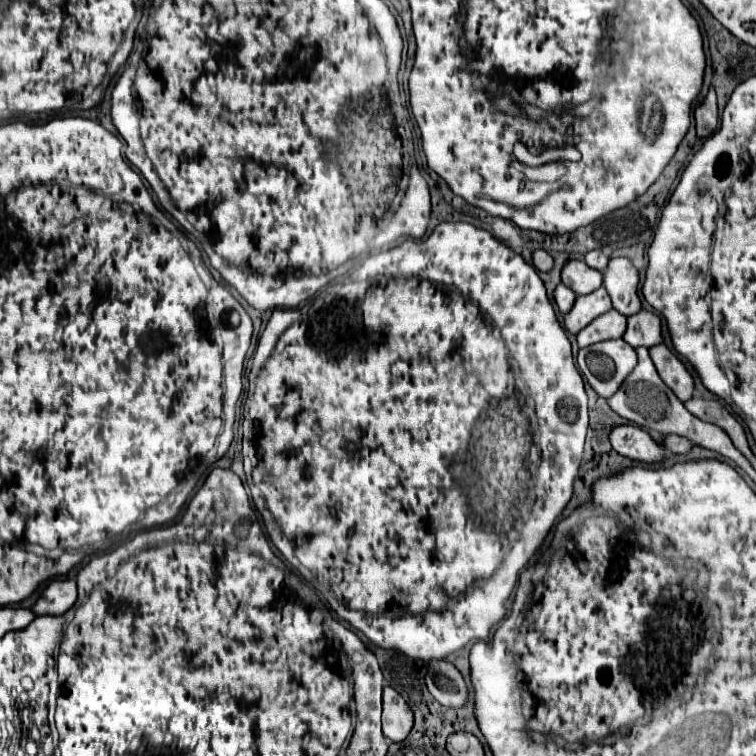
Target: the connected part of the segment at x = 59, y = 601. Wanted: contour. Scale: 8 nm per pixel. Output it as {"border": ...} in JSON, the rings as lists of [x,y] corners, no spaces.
{"border":[[[55,579],[49,583],[41,597],[31,605],[35,615],[63,615],[77,599],[77,587],[73,579]]]}

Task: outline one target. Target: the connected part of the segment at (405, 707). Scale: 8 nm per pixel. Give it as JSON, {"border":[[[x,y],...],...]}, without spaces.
{"border":[[[391,687],[383,689],[383,735],[401,743],[413,729],[413,711],[409,703]]]}

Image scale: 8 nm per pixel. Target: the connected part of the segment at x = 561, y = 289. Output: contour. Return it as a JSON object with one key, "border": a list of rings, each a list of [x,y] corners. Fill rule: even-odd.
{"border":[[[559,283],[559,285],[555,287],[553,297],[555,297],[555,303],[557,303],[557,307],[559,307],[559,311],[561,311],[561,313],[567,313],[567,311],[573,307],[575,293],[573,293],[569,287],[565,287],[563,283]]]}

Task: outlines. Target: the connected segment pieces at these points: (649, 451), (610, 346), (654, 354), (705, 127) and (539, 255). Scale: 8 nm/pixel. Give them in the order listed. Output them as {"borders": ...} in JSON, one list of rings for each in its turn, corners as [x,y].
{"borders":[[[[619,425],[609,433],[609,441],[619,455],[625,455],[635,461],[655,463],[665,455],[665,447],[653,441],[647,431],[635,425]]],[[[609,339],[579,349],[577,367],[601,397],[611,397],[637,365],[637,355],[623,339]]],[[[653,345],[653,347],[649,347],[649,355],[655,361],[653,365],[659,371],[659,377],[677,395],[677,399],[679,401],[691,399],[693,377],[687,371],[687,367],[679,361],[679,357],[675,353],[671,353],[665,345]]],[[[711,85],[707,95],[701,99],[701,103],[695,109],[695,125],[697,125],[697,137],[709,137],[717,129],[719,121],[719,109],[717,109],[717,95],[715,87]]],[[[537,249],[537,251],[533,253],[533,265],[535,265],[535,269],[539,269],[539,271],[549,271],[549,269],[553,267],[553,259],[551,259],[551,255],[549,255],[547,251]]]]}

